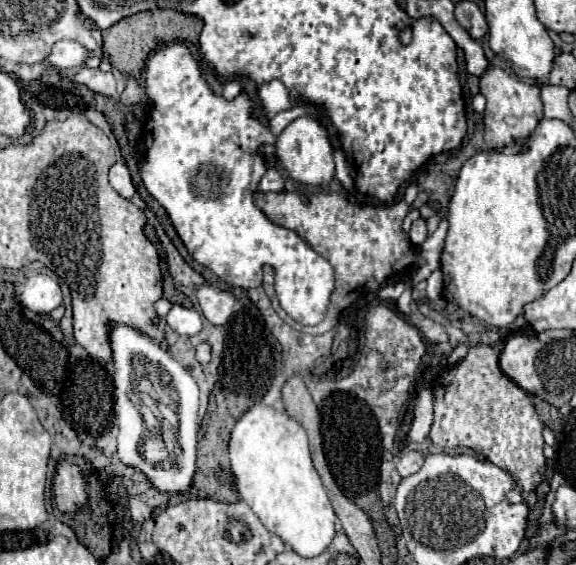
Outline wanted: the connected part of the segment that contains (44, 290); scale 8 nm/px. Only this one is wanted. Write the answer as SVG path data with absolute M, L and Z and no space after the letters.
M35 274L25 282L21 292L21 304L33 312L49 314L63 304L59 284L47 274Z

